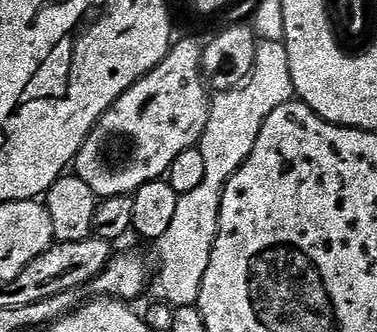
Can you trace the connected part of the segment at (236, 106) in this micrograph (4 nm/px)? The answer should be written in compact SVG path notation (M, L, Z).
M261 39L256 45L254 66L250 74L237 88L217 92L208 105L208 121L200 136L199 149L206 165L206 174L201 184L190 194L180 197L178 210L170 222L166 234L155 241L156 256L160 259L160 273L150 280L150 292L171 306L187 307L199 301L202 278L206 266L210 266L210 254L214 250L218 218L222 206L222 194L228 179L250 158L254 142L262 130L262 122L278 110L278 106L289 104L296 96L296 87L290 78L290 58L283 39Z

